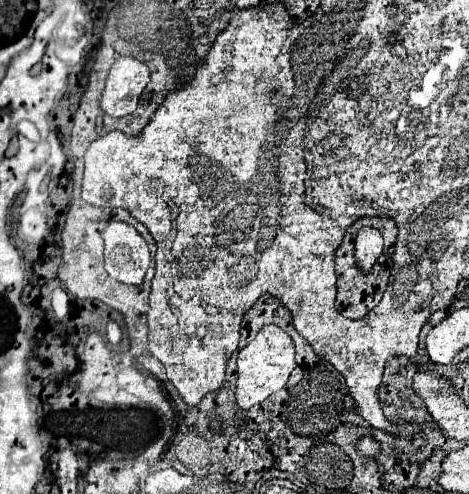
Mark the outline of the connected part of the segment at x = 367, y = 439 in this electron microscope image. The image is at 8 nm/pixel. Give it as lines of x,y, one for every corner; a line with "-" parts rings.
364,435
364,437
358,437
356,451
358,451
362,457
366,457
366,459
374,459
374,457
378,457
378,455
382,453
382,447
380,447
380,443
378,443
374,437

